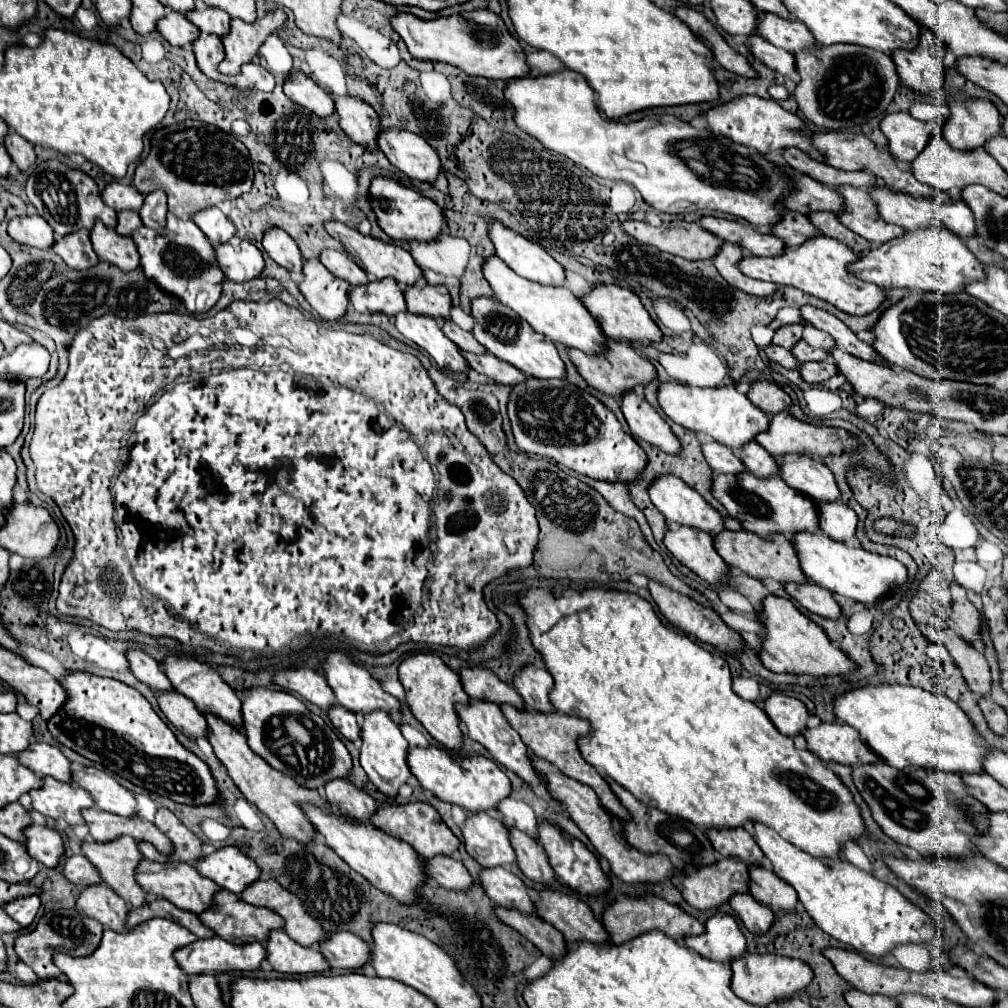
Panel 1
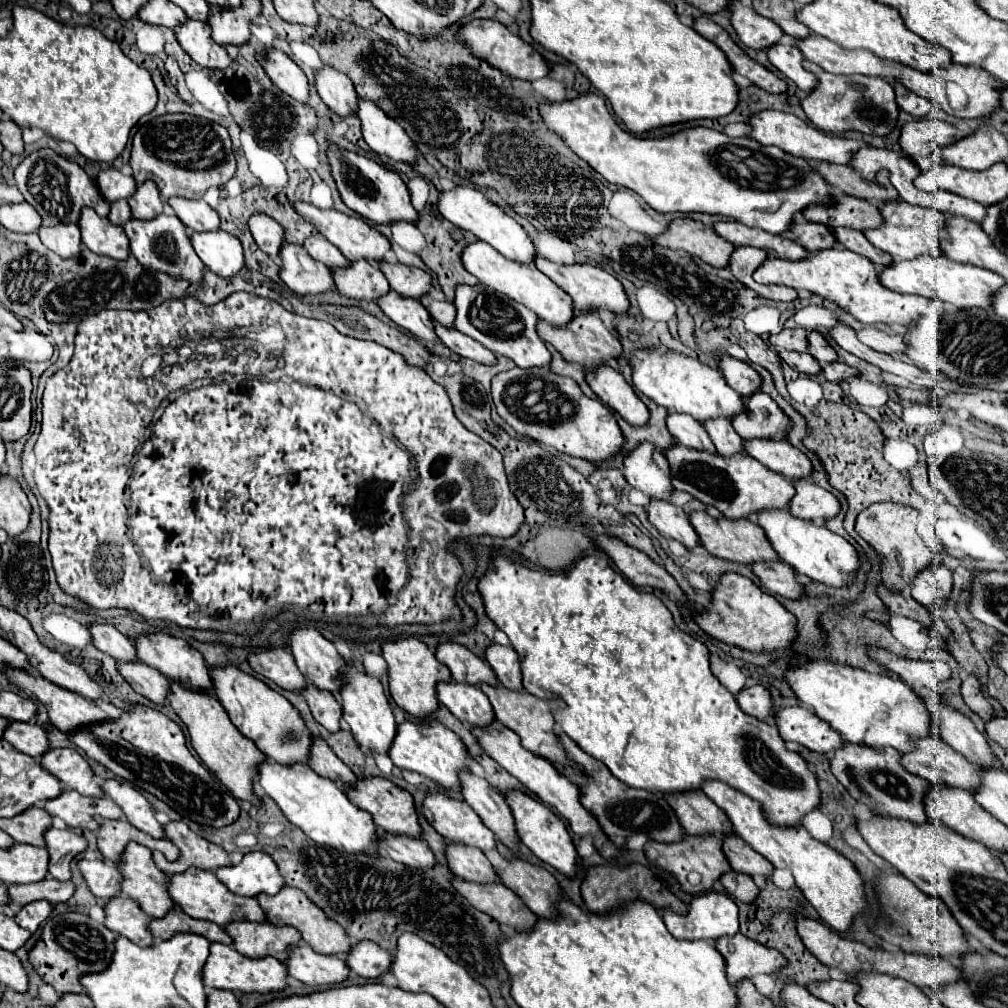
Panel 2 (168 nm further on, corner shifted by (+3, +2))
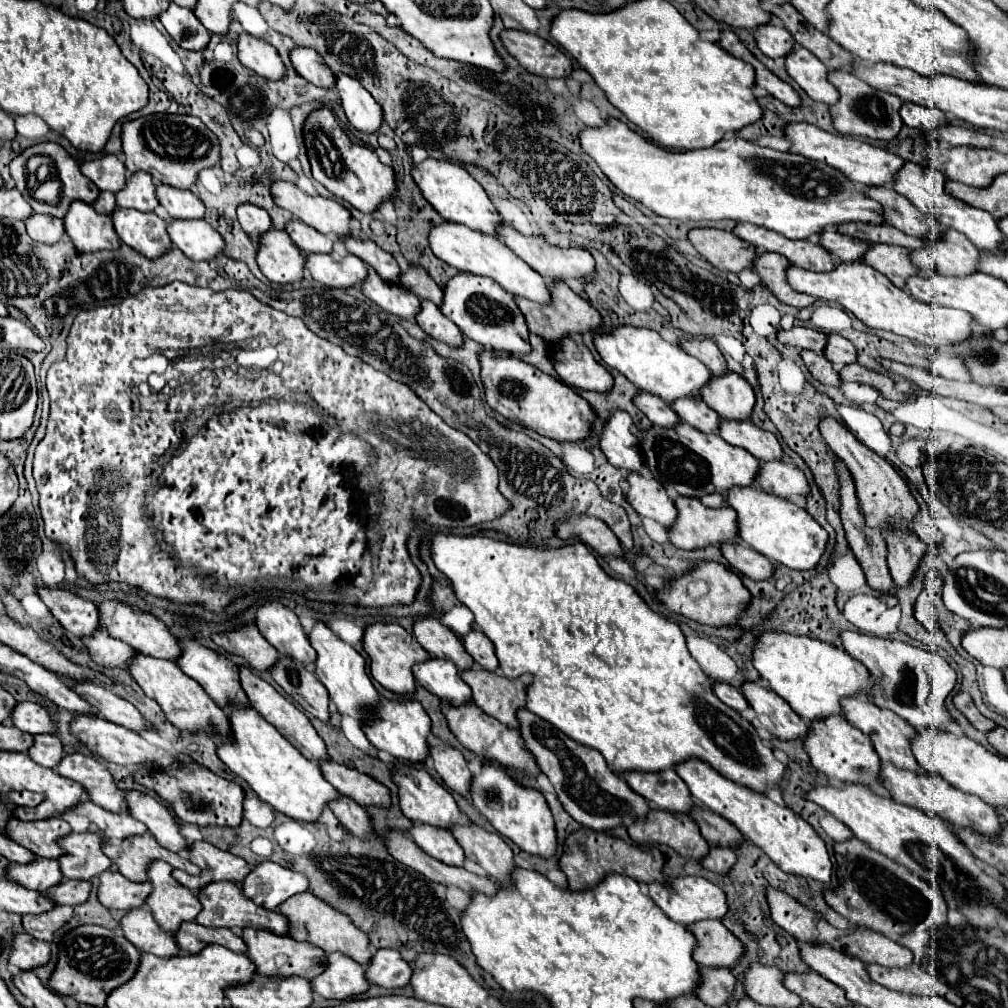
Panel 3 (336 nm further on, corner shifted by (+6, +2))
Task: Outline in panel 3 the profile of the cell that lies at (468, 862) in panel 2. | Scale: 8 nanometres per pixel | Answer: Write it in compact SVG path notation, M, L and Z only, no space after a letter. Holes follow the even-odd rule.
M415 825L409 833L411 833L413 841L427 855L439 859L441 863L455 865L455 867L463 867L465 853L463 853L461 845L457 845L457 841L451 835L451 831L437 829L437 827L431 827L431 825Z

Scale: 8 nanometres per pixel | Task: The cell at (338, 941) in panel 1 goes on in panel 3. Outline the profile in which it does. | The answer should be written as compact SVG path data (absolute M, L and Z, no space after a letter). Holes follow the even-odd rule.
M377 949L365 967L365 977L381 987L405 987L411 977L411 965L395 949Z

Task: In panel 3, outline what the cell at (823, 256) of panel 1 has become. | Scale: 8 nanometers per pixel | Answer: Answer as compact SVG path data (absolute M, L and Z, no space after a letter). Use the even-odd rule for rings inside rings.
M863 261L859 265L853 263L837 263L831 273L813 273L799 267L789 265L785 271L787 283L799 291L813 295L817 299L827 299L843 305L857 319L861 319L867 327L893 331L913 341L929 343L929 345L951 345L963 341L971 335L971 315L961 309L927 305L923 301L915 301L905 289L895 287L883 273L873 267L867 267Z

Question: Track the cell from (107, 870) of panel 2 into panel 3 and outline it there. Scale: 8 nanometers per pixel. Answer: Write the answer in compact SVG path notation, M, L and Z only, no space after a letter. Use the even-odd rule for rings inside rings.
M103 871L97 875L99 879L99 889L97 889L97 899L101 905L107 909L135 909L141 907L145 897L151 893L151 883L133 883L127 877L123 877L119 871Z

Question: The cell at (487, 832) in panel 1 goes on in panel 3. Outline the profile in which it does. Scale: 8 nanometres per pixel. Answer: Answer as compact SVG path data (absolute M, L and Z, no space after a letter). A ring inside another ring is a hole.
M399 761L395 769L395 783L399 785L399 807L403 815L409 817L415 825L425 823L439 829L451 829L455 825L471 825L471 819L457 807L451 793L445 787L441 787L427 771Z

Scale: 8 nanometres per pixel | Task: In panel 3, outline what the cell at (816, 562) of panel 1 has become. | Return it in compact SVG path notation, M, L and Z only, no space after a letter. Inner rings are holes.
M731 489L727 495L727 503L739 515L739 535L743 543L765 555L771 563L781 563L789 569L807 571L817 567L827 547L827 531L795 503L775 497L771 493L763 493L761 489Z

